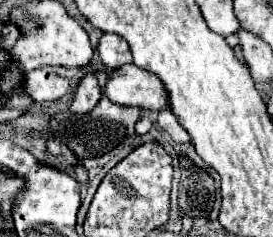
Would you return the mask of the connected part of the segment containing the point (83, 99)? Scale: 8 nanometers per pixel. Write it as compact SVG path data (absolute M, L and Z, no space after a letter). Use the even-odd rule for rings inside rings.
M87 73L79 87L77 87L77 95L75 95L75 101L71 105L73 113L75 115L83 115L83 113L89 113L97 103L99 103L99 97L101 97L101 87L95 79L93 73Z

